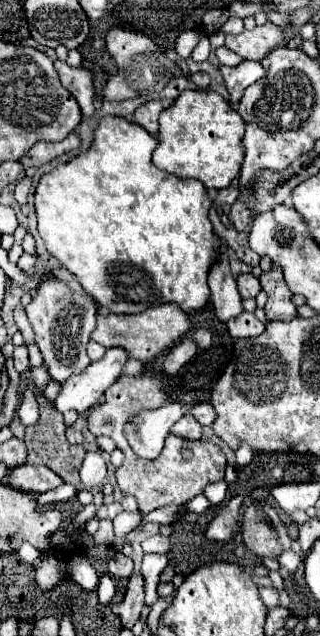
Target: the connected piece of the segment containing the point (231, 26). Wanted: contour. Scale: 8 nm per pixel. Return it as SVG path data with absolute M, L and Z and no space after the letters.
M230 17L227 22L222 25L222 29L225 34L231 33L237 35L242 33L244 30L243 19L238 17Z

